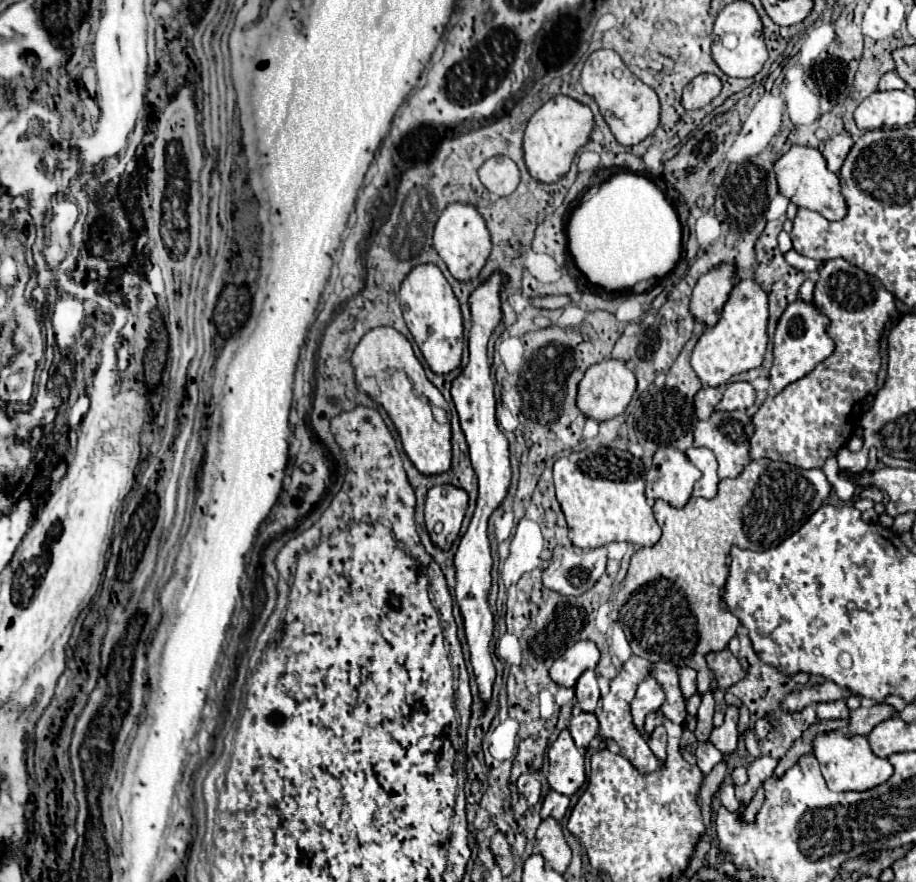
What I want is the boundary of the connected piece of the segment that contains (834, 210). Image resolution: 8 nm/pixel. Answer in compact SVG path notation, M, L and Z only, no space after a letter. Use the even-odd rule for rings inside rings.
M793 145L785 155L781 155L777 159L775 173L777 173L779 191L787 199L791 199L797 207L805 207L805 209L817 211L829 221L841 221L847 215L847 203L845 203L845 199L841 195L839 177L837 177L837 173L827 169L825 157L821 155L819 149Z

